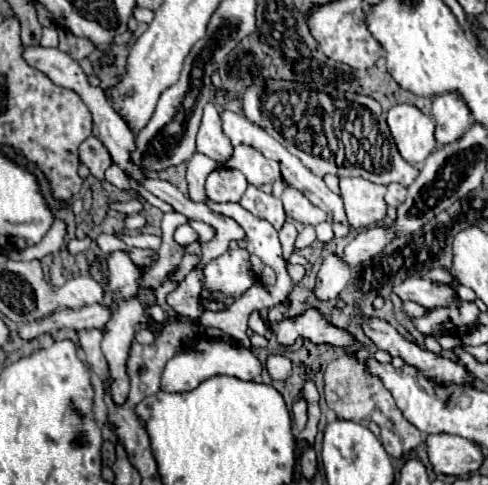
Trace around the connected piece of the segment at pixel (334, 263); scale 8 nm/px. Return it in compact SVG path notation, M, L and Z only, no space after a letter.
M328 254L318 272L316 296L320 300L338 298L338 294L348 284L348 280L350 280L350 268L348 264L344 264L342 254Z

